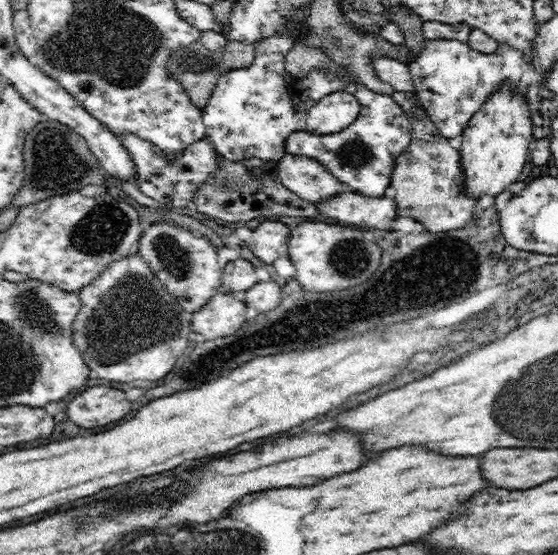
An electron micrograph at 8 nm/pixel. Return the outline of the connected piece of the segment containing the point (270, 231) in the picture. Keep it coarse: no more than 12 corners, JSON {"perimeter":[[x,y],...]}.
{"perimeter":[[263,222],[247,236],[249,249],[269,266],[288,256],[290,229]]}

